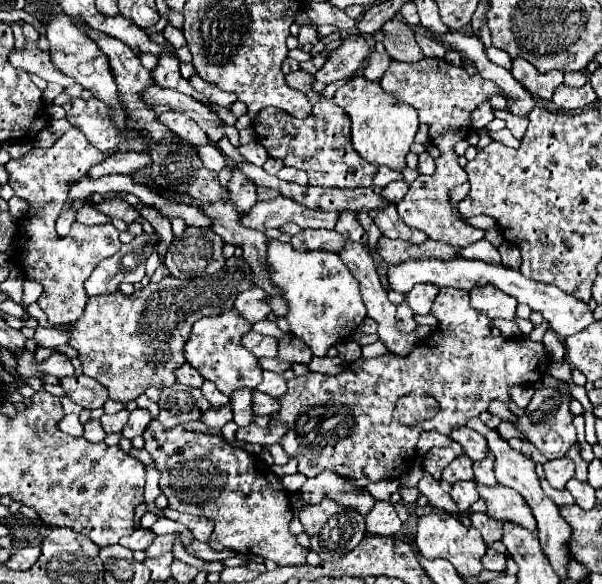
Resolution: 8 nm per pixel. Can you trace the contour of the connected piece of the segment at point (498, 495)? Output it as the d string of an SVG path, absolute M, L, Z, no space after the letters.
M476 483L476 489L480 493L480 497L486 501L488 505L488 515L498 519L498 521L512 521L512 523L518 523L522 527L526 527L528 531L534 531L536 533L536 519L530 511L530 507L524 503L524 499L504 487L504 485L492 485L492 487L486 487L486 485L478 485Z

